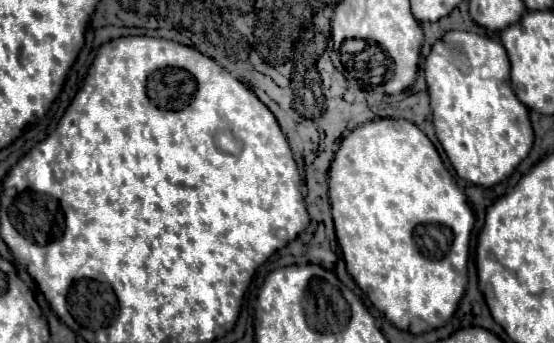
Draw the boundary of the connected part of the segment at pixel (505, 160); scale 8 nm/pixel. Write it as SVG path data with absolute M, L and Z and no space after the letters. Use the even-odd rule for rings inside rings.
M448 31L440 41L432 45L430 55L426 57L426 83L428 83L428 95L432 103L434 113L434 129L438 135L438 141L442 143L452 167L456 173L482 187L492 187L506 179L516 165L528 155L532 147L532 125L530 125L530 113L526 105L520 103L516 93L512 93L510 87L510 61L508 53L504 53L504 45L500 41L494 41L490 37L470 33L470 31ZM450 45L460 45L466 59L468 59L468 71L462 73L454 61L450 59Z

